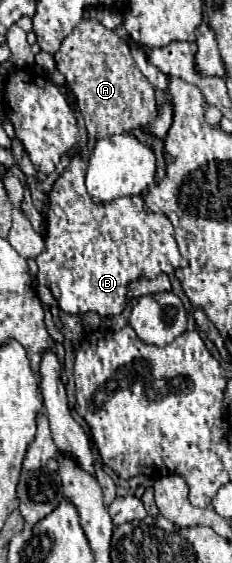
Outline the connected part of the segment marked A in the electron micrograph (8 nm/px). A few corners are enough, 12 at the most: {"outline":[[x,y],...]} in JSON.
{"outline":[[82,20],[54,60],[88,136],[146,128],[158,106],[128,44]]}

